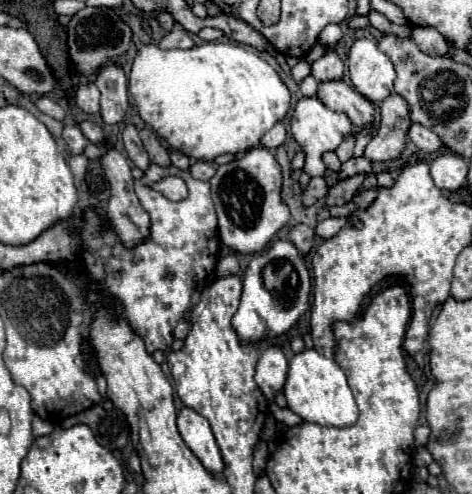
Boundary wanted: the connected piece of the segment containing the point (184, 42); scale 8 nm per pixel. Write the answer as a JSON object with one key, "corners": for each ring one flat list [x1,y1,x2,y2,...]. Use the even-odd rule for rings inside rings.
{"corners":[[175,23,173,31,167,33,167,35,161,39,161,43,159,43,161,49,191,49,193,45,195,45,193,39,189,37,189,33,187,33,179,23]]}

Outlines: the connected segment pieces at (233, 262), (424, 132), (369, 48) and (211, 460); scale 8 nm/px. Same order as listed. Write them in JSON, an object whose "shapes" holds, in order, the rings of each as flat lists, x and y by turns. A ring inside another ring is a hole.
{"shapes":[[[227,255,227,257,221,257,219,263,217,263,217,275,219,277,225,277,225,275,235,275,239,271,239,261,235,259,235,255]],[[413,123,409,127,409,139,423,151,423,153,437,153,443,147,443,141,437,133,433,133,431,129]],[[357,39,347,55,349,73,355,89,373,103,381,103,393,93,393,81,397,77,395,67,383,51,371,39]],[[183,407,177,415,177,427,179,427,183,441,197,455,197,459,205,465,205,469,209,469,213,475,221,475,223,459,215,443,215,437,211,433,209,421,197,411]]]}

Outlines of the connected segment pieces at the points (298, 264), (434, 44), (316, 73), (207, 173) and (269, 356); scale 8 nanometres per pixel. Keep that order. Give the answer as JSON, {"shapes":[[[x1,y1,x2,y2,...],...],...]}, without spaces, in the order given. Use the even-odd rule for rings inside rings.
{"shapes":[[[287,239,275,241,267,251,255,255,245,271,241,303,233,317,233,327,239,339,243,343,255,343,285,333,309,309,309,293,309,271,297,247]],[[415,27,413,41,421,47,421,51,429,55,447,55,447,41,445,37,433,27]],[[327,49,323,57,319,57,317,61,311,63,311,75,317,79,317,81,329,81,329,79,341,79,343,75,343,61,341,57,333,51,333,49]],[[195,161,191,167,189,167,189,173,199,179,199,181,209,181,213,175,215,175,215,169,211,163,207,161]],[[269,345,257,359,255,365,255,383,265,393,269,401,273,401,275,393,283,389,287,377,287,359,281,347]]]}

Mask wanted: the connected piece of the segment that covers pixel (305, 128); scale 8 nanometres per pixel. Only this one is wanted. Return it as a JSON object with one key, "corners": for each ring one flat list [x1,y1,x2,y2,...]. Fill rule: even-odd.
{"corners":[[303,97,297,107,295,107,295,113,293,113,293,119,291,119,291,133,295,137,295,141,301,145,301,149,305,151,305,173,309,177,321,177,327,167,321,159,321,155,325,151,335,151,337,145,343,141,343,137,347,133,353,131,353,123,349,121,349,117,345,113,335,113,331,111,327,105,323,105,317,97]]}

